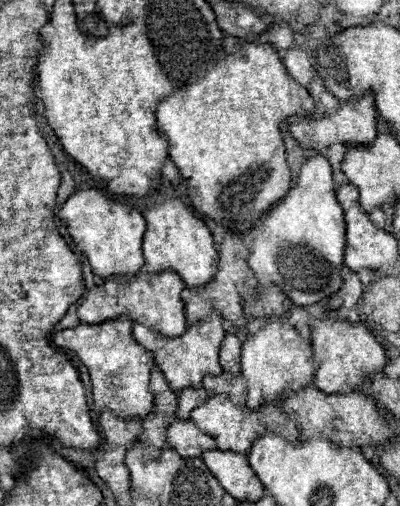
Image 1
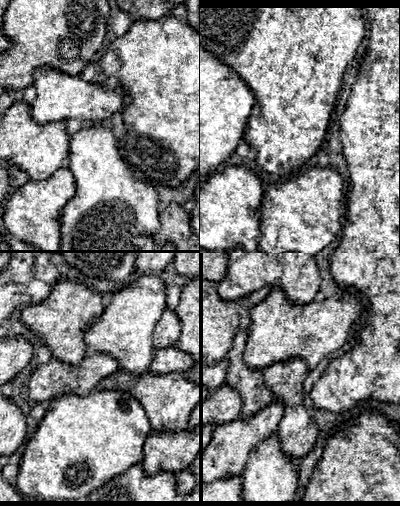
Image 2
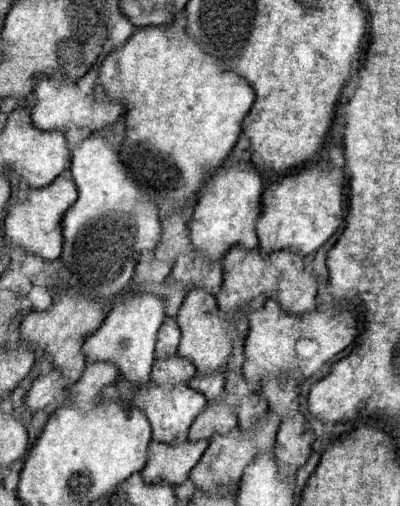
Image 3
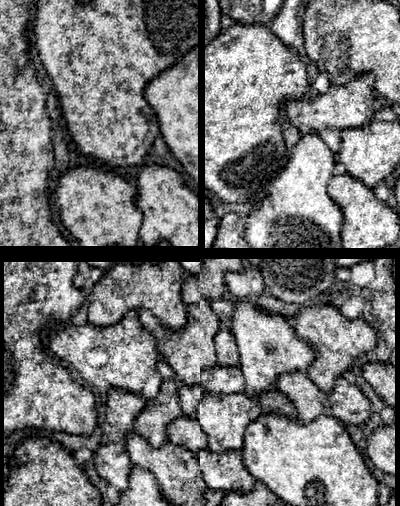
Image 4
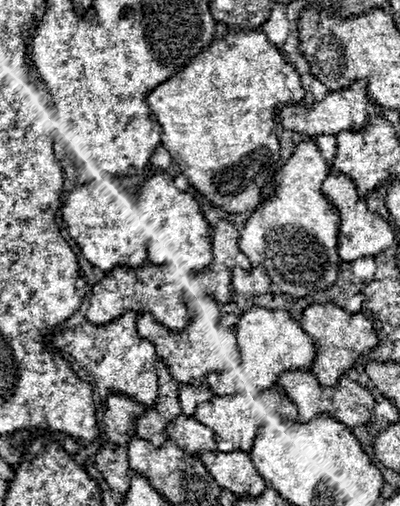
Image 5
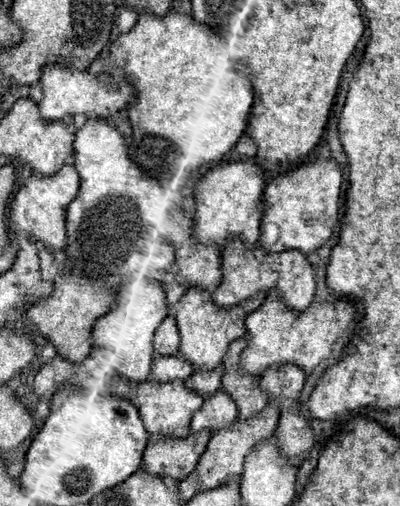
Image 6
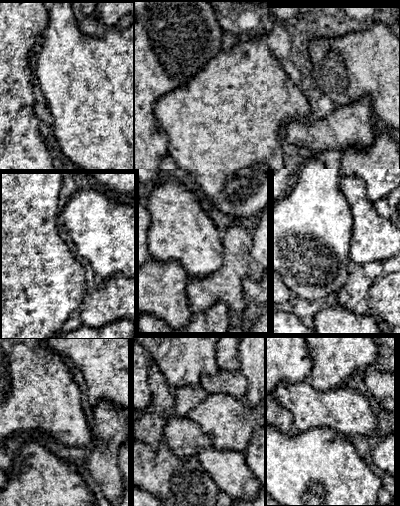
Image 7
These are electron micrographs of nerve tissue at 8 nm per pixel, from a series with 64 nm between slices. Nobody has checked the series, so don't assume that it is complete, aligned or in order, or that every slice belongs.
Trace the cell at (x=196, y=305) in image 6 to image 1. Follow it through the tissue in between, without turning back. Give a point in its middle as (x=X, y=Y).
(x=184, y=362)

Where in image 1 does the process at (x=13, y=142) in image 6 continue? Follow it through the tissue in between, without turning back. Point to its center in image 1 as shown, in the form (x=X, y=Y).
(x=381, y=172)

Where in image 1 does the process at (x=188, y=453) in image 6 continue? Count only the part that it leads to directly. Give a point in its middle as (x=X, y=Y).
(x=238, y=480)

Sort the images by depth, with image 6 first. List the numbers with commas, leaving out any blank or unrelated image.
6, 2, 3, 4, 5, 7, 1

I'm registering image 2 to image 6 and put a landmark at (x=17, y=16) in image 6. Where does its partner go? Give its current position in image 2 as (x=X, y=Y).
(x=13, y=17)

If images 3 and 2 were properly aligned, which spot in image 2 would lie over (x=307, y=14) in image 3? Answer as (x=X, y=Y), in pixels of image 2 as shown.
(x=306, y=21)

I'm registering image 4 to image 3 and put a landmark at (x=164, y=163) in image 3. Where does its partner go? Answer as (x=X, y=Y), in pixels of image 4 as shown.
(x=240, y=158)

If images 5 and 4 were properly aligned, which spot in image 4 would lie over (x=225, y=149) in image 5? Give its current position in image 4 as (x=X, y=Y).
(x=233, y=148)

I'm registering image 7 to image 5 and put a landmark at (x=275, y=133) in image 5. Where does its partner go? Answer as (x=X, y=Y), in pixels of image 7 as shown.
(x=277, y=144)

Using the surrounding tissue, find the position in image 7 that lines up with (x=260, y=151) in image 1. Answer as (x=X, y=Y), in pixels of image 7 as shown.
(x=261, y=152)

